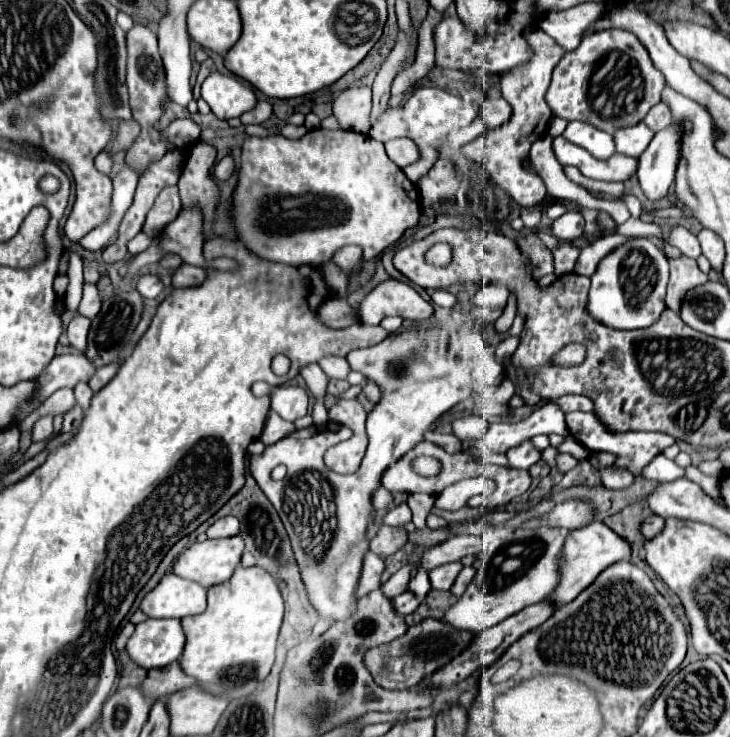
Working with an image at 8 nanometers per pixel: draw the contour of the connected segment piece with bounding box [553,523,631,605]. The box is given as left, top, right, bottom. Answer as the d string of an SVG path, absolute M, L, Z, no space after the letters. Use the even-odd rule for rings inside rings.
M589 523L587 527L573 529L567 535L563 547L563 567L561 567L561 581L553 591L555 605L563 605L573 601L585 587L589 587L609 565L619 561L631 561L631 543L609 529L605 523Z

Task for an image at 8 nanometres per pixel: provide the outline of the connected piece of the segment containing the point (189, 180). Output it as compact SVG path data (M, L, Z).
M195 143L189 149L189 157L181 171L179 179L179 193L183 207L191 203L201 203L201 211L205 217L203 231L209 231L213 221L213 209L217 203L217 185L211 179L211 167L215 163L215 147Z

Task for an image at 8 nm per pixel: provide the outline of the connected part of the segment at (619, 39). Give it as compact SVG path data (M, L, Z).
M607 29L585 37L575 51L571 51L559 61L559 65L553 71L553 81L549 85L545 99L555 117L561 117L565 121L573 121L573 119L585 121L601 131L615 133L621 127L639 123L647 115L647 111L661 101L663 87L665 87L665 77L661 75L659 69L655 69L647 49L639 43L639 39L623 29Z

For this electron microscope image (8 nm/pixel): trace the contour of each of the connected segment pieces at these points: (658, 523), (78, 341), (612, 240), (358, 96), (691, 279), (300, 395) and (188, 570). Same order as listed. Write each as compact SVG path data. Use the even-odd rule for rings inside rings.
M653 515L653 517L649 517L649 519L643 523L643 535L645 535L647 539L651 539L651 537L659 535L659 533L663 531L663 527L665 527L665 519Z
M71 319L69 327L67 327L67 335L69 335L69 341L71 341L71 347L79 349L79 351L85 351L85 345L87 345L87 331L89 331L89 319Z
M609 233L601 239L597 239L595 243L587 245L579 259L577 259L577 265L575 265L575 273L581 273L581 275L587 275L591 277L591 273L597 269L597 263L609 255L609 251L615 251L617 247L621 247L621 243L629 241L629 239L637 239L637 237L627 237L627 235L619 235L619 233Z
M371 87L345 89L333 103L335 117L345 129L345 119L369 119L371 113Z
M675 257L669 259L669 287L667 287L667 307L681 313L681 297L685 297L693 287L705 285L707 275L697 267L697 263L691 257Z
M275 387L271 397L271 407L285 419L295 421L299 417L307 415L307 393L301 387Z
M239 535L193 543L175 561L173 573L197 581L203 587L213 587L231 579L233 571L241 563L243 551L245 541Z

